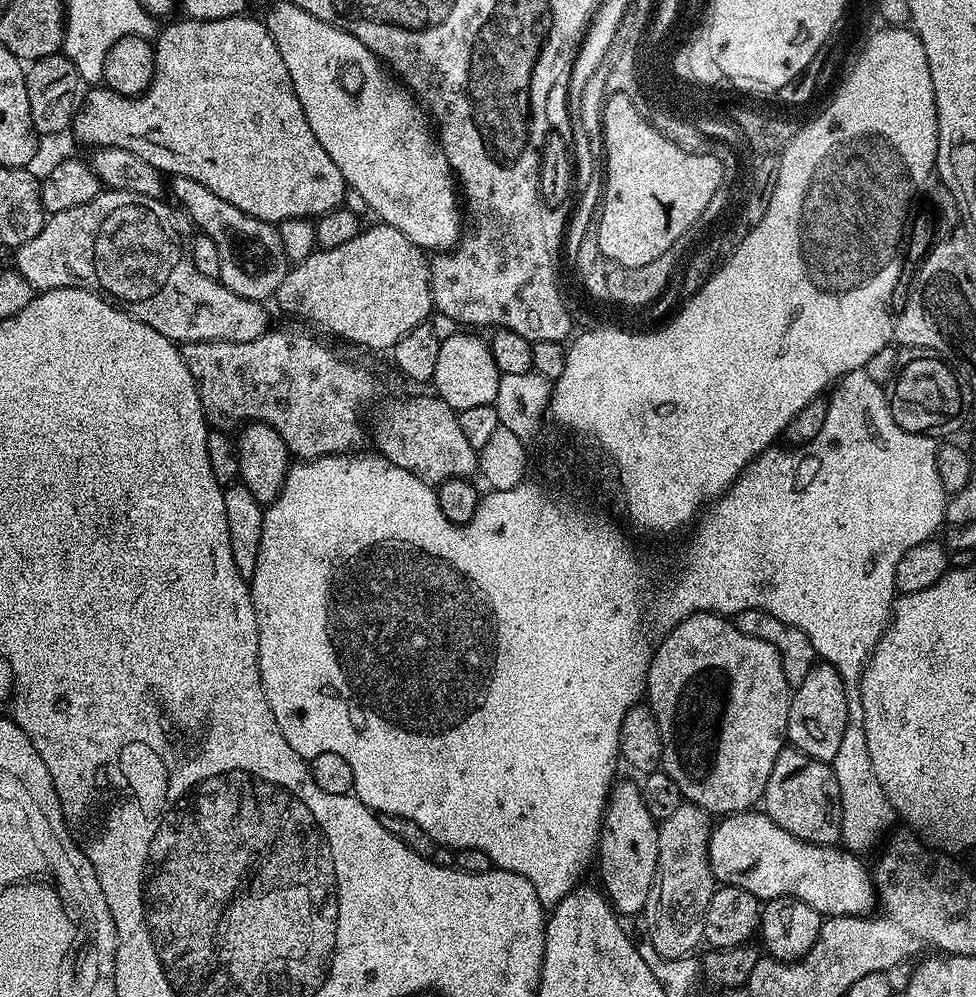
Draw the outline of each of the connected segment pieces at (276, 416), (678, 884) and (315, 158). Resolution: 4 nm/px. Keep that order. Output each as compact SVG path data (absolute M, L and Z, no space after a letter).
M272 326L250 342L203 340L183 345L182 351L186 370L190 370L196 383L204 416L213 429L236 430L249 421L269 424L285 440L289 453L301 461L348 454L363 449L360 447L364 440L366 444L366 424L360 419L377 399L375 374L366 365L339 356L330 345L315 340L310 333L300 328Z
M681 802L674 814L659 821L658 866L654 866L654 886L650 886L650 898L646 898L642 921L648 927L647 943L652 944L656 953L667 960L693 955L697 951L695 948L704 940L706 906L710 906L710 898L718 887L708 857L708 843L713 827L713 817L705 808L687 802Z
M239 14L239 15L236 15L236 16L232 16L232 17L226 17L226 18L222 18L222 19L221 19L221 20L195 20L195 19L191 19L191 18L181 18L181 19L182 19L182 20L176 20L176 19L173 19L173 20L172 20L172 21L171 21L171 22L168 22L168 23L172 23L172 22L173 22L173 24L168 24L168 25L166 25L166 26L165 26L165 28L164 28L164 25L163 25L163 27L161 27L161 28L160 28L160 29L159 29L159 32L158 32L158 35L157 35L157 36L156 36L156 37L155 37L155 40L154 40L154 47L155 47L155 49L156 49L156 69L155 69L155 70L154 70L154 78L153 78L153 79L152 79L152 81L151 81L151 82L150 82L150 86L149 86L149 87L148 87L148 88L147 88L147 89L146 89L146 91L145 91L145 92L144 92L144 93L142 93L142 94L141 94L141 96L123 96L123 95L122 95L122 94L118 94L118 93L117 93L117 92L115 92L115 91L114 91L114 90L110 90L110 89L109 89L109 88L108 88L108 87L107 87L107 86L96 86L96 87L93 87L93 88L92 88L92 89L91 89L91 90L93 90L93 92L92 92L92 93L90 93L90 94L89 94L89 96L88 96L88 101L86 101L86 102L85 102L85 104L84 104L84 101L83 101L83 103L81 103L81 104L80 104L80 105L79 105L79 107L77 107L77 108L76 108L76 109L75 109L75 112L74 112L74 115L73 115L73 118L72 118L72 122L71 122L71 125L70 125L70 132L71 132L71 135L73 135L73 134L74 134L74 135L76 135L76 136L77 136L77 138L78 138L78 139L80 139L80 140L81 140L81 142L82 142L82 143L84 143L84 144L89 144L89 146L90 146L90 147L89 147L89 149L92 149L92 150L95 150L95 149L98 149L98 148L117 148L117 149L118 149L118 150L130 150L130 154L138 154L138 158L142 158L142 159L143 159L143 160L145 160L145 161L146 161L146 162L150 162L150 166L154 166L154 167L155 167L155 168L157 168L157 170L158 170L158 171L159 171L159 172L161 172L161 173L162 173L162 174L167 174L167 175L168 175L168 176L169 176L169 177L173 177L173 176L181 176L181 177L182 177L182 178L190 178L190 179L191 179L191 180L193 180L193 181L194 181L194 182L198 182L198 183L200 183L200 184L201 184L201 185L202 185L202 186L206 186L206 190L210 190L210 194L218 194L218 198L222 198L222 199L223 199L223 200L225 200L225 201L226 201L226 202L230 202L230 206L238 206L238 210L242 210L242 214L246 214L246 215L247 215L247 216L253 216L253 217L254 217L254 218L258 218L258 219L259 219L259 220L265 220L265 221L266 221L266 222L267 222L267 223L268 223L268 224L274 224L274 225L278 225L278 224L280 224L280 223L282 223L282 221L284 221L284 220L289 220L289 219L290 219L290 218L302 218L302 219L303 219L303 220L307 220L307 219L309 219L309 218L319 218L319 217L322 217L322 216L324 216L324 215L325 215L325 214L326 214L326 213L327 213L327 212L332 212L332 211L334 211L334 210L335 210L335 209L336 209L336 208L338 208L338 207L341 207L341 205L343 205L343 204L344 204L344 203L345 203L345 200L344 200L344 192L345 192L345 193L346 193L346 185L345 185L345 183L344 183L344 179L343 179L343 178L342 178L342 170L338 170L338 166L334 166L334 158L330 158L330 154L326 154L326 150L322 150L322 142L318 142L318 138L314 138L314 130L310 130L310 122L306 122L306 114L305 114L305 113L304 113L304 111L303 111L303 110L302 110L302 102L298 102L298 94L294 94L294 82L293 82L293 81L292 81L292 79L291 79L291 78L290 78L290 70L286 70L286 62L282 62L282 54L278 54L278 46L274 46L274 38L270 38L270 30L266 30L266 26L265 26L265 25L264 25L264 22L263 22L263 19L260 19L260 18L257 18L257 17L256 17L256 20L255 20L255 18L254 18L254 17L252 17L252 16L246 16L246 15L247 15L247 14Z

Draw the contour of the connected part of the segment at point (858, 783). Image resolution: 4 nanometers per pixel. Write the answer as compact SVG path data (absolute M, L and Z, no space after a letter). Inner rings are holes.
M859 698L849 699L846 734L842 734L842 743L838 745L838 754L834 754L830 763L834 778L838 778L838 790L842 794L840 840L847 851L864 854L867 848L874 847L873 849L875 849L881 843L880 835L891 826L892 820L894 821L894 813L892 804L886 798L878 778L874 778L874 766L870 766L870 749L866 746L864 715Z

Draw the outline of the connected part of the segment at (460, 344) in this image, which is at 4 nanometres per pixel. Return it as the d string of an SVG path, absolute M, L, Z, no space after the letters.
M472 334L445 335L441 339L432 386L437 396L457 412L495 403L501 375L485 339L483 341Z

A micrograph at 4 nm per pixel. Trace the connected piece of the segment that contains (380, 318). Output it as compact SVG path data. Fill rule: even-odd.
M383 222L377 223L377 225L377 228L365 227L354 238L350 238L350 242L342 242L342 246L321 248L312 252L310 258L306 258L306 262L291 265L284 276L284 281L276 288L274 304L277 304L282 311L289 312L292 316L301 316L302 319L309 320L310 323L317 324L320 328L325 328L330 335L341 336L342 339L349 340L352 344L361 344L364 348L392 349L398 342L398 338L402 338L407 332L414 330L414 326L425 323L429 319L428 315L433 315L432 291L428 277L429 261L426 259L425 249L419 248L414 242L410 242L410 238L406 238L406 234L398 234L398 230L394 230Z

